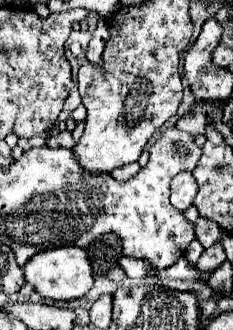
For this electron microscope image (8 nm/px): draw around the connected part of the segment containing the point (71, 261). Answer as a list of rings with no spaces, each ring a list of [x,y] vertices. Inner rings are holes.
[[[61,246],[55,250],[39,252],[39,256],[33,256],[27,260],[23,266],[25,280],[31,284],[43,298],[53,298],[53,300],[75,300],[81,298],[89,292],[93,286],[93,276],[91,276],[91,264],[87,260],[87,252],[77,246]]]

